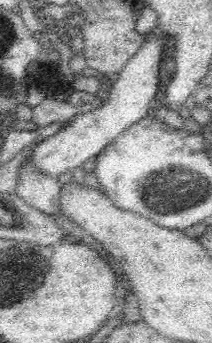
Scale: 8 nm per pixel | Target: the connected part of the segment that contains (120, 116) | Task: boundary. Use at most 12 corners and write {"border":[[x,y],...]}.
{"border":[[156,28],[103,106],[38,142],[20,167],[59,180],[147,116],[163,40]]}

